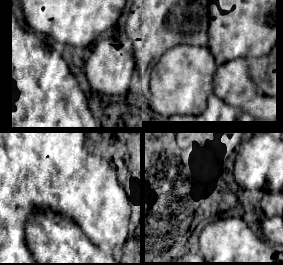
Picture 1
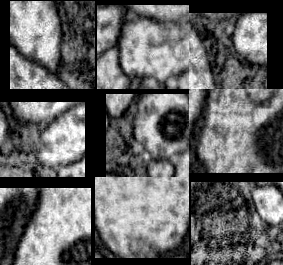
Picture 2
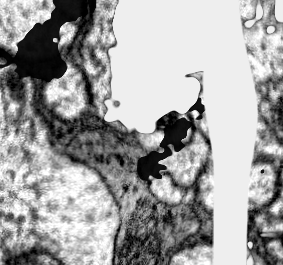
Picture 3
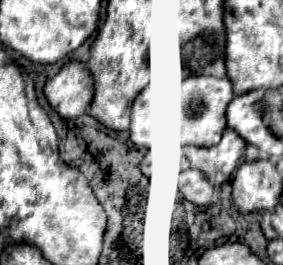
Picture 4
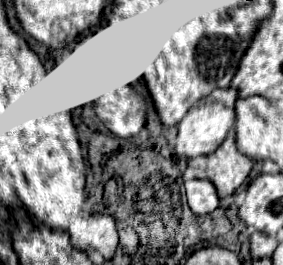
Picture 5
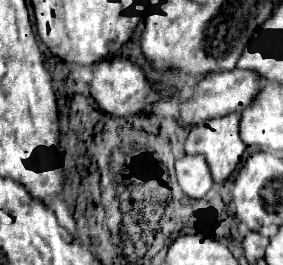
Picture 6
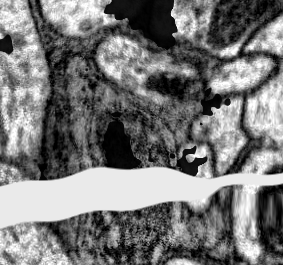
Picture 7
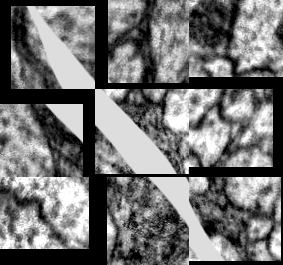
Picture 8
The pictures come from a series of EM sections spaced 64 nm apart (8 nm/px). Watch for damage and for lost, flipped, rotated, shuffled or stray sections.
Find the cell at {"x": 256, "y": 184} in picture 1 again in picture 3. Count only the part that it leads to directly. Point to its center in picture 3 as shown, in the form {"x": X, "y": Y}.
{"x": 254, "y": 188}

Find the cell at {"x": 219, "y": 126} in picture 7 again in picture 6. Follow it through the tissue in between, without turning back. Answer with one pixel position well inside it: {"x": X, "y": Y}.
{"x": 219, "y": 139}

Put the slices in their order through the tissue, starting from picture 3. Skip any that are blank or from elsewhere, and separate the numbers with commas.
3, 4, 1, 8, 5, 2, 6, 7

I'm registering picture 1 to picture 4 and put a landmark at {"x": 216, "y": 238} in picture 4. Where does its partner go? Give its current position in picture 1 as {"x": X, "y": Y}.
{"x": 219, "y": 215}

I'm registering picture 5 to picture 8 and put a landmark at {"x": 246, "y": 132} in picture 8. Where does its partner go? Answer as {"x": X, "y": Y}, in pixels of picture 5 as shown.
{"x": 262, "y": 161}

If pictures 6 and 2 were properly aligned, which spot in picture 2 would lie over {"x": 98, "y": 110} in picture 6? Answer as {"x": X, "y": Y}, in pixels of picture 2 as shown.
{"x": 247, "y": 61}

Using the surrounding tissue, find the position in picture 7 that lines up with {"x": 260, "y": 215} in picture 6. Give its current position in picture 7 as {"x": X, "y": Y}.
{"x": 260, "y": 251}

